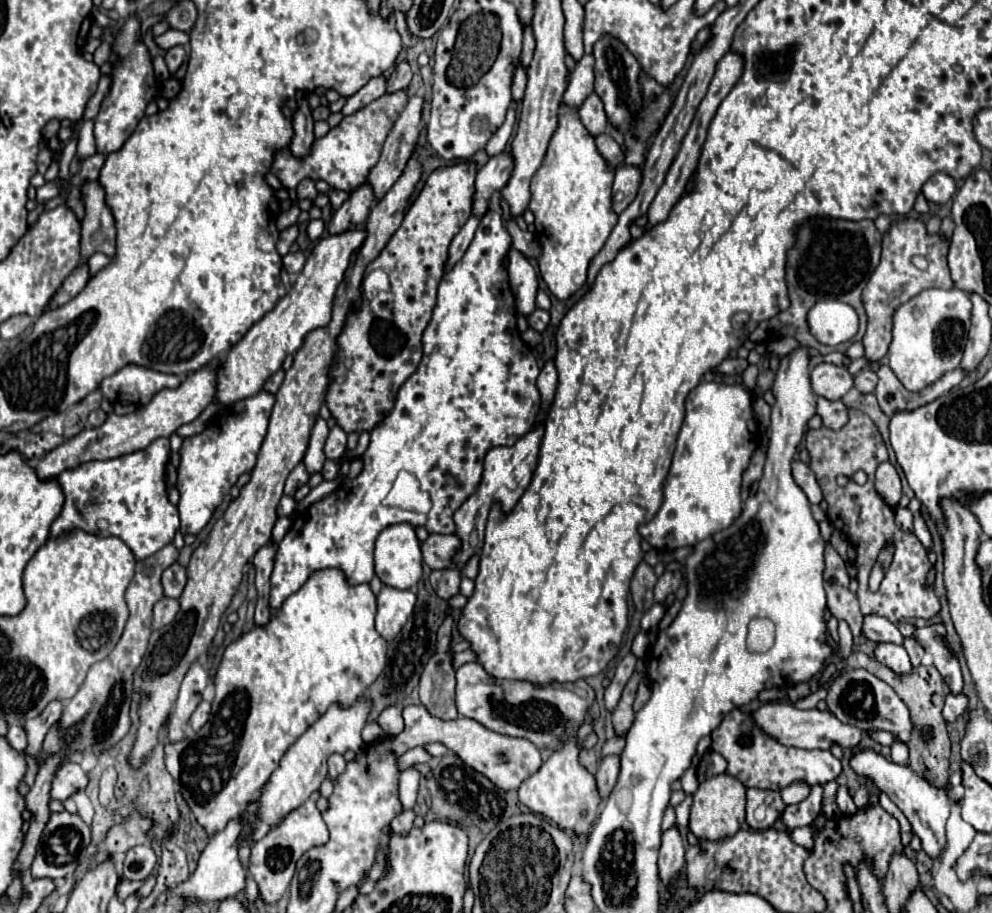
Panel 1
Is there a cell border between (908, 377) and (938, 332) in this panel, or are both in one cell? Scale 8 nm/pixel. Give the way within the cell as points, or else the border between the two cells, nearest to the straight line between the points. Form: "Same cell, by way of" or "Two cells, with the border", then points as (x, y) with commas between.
Same cell, by way of (910, 370), (937, 357)

